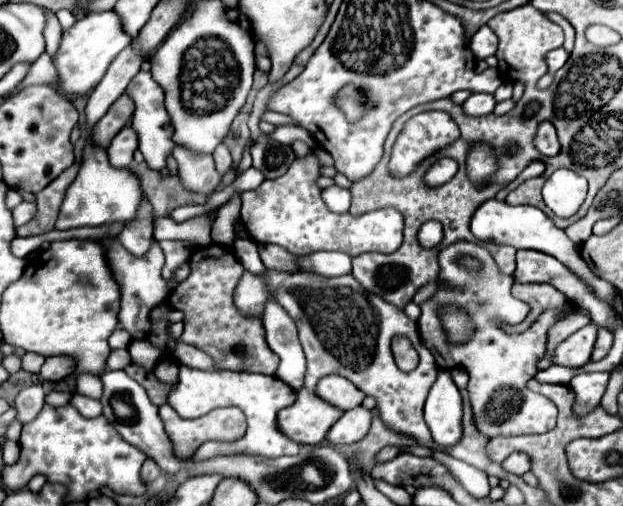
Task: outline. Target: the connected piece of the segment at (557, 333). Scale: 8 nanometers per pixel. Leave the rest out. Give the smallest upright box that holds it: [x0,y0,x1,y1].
[540,314,592,370]

